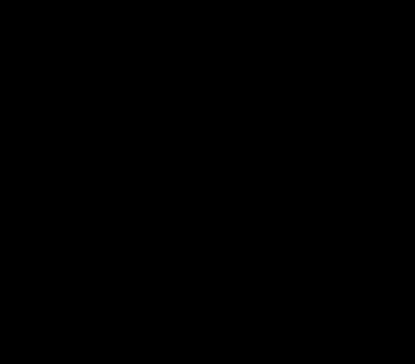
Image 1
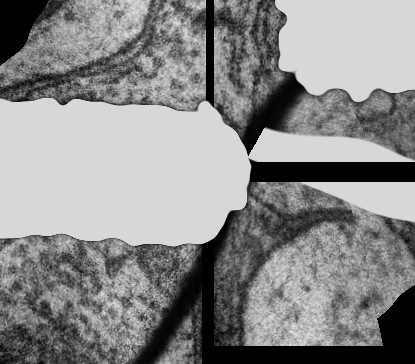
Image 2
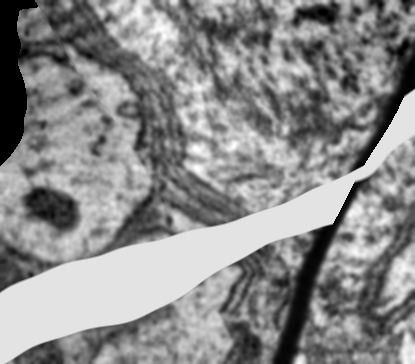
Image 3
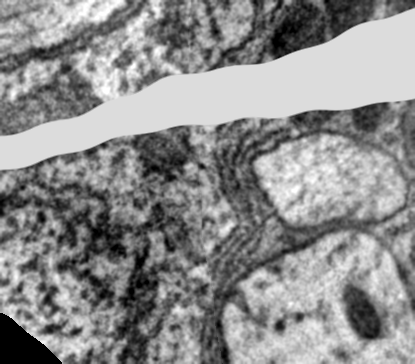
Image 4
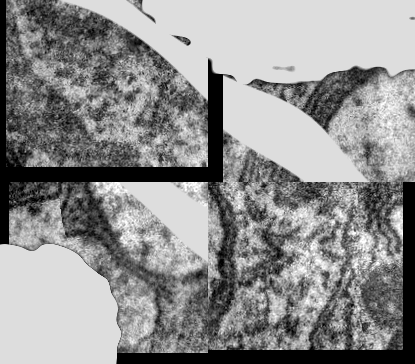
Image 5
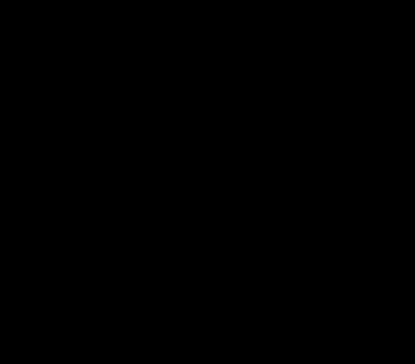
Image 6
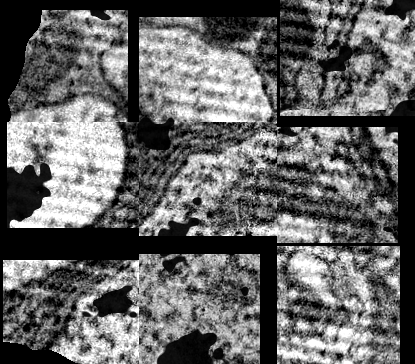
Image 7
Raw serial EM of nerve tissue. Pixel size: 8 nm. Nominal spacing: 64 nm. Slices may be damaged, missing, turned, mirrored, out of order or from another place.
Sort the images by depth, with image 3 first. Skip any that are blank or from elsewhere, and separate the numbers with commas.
3, 4, 5, 2, 7

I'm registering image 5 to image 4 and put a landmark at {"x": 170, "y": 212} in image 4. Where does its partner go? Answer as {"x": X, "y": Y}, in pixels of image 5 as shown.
{"x": 165, "y": 131}

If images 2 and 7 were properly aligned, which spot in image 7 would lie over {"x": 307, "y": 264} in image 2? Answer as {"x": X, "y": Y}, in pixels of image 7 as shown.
{"x": 98, "y": 135}

